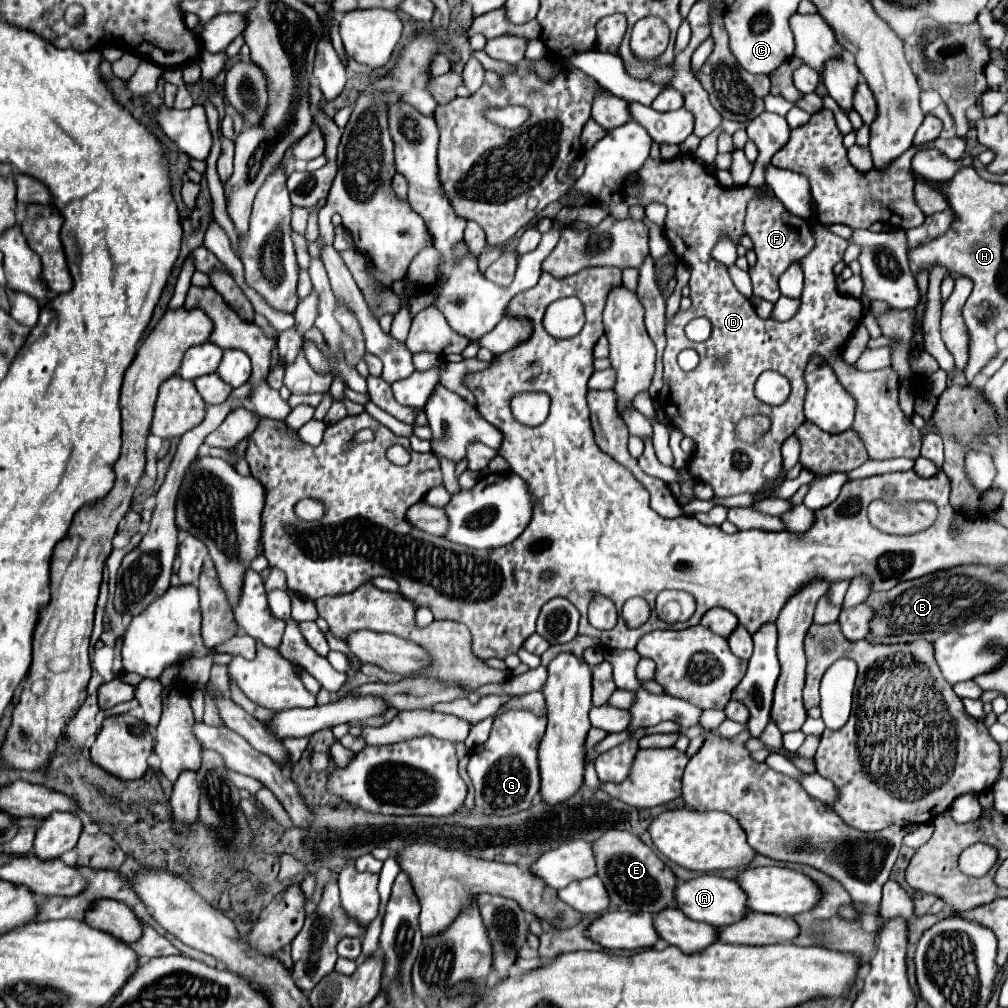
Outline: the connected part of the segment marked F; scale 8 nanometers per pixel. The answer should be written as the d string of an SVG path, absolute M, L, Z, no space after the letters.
M761 196L761 198L749 200L747 204L745 234L753 240L755 254L757 254L755 266L749 268L749 276L753 282L753 294L763 300L777 302L777 298L781 296L779 286L777 286L779 276L801 256L799 248L803 248L803 256L805 256L815 246L813 232L809 232L809 222L805 218L797 218L789 214L785 206L781 204L781 200L777 200L775 196Z

